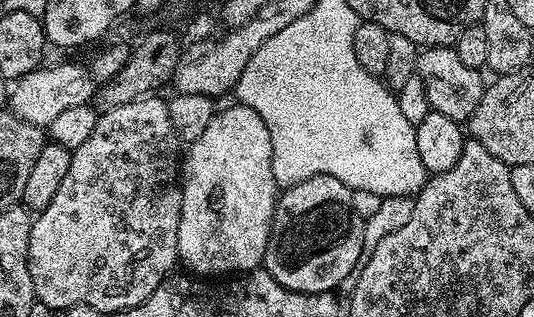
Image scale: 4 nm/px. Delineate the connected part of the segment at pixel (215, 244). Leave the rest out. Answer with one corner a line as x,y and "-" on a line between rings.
233,103
227,109
219,108
214,118
204,127
204,135
200,135
195,141
189,142
184,156
180,161
180,180
182,183
182,214
180,215
180,227
178,228
178,261
186,264
191,274
194,275
245,275
257,270
263,264
266,248
270,242
270,224
274,222
274,209
278,205
280,187
272,175
272,135
268,135
268,127
252,107
241,103

